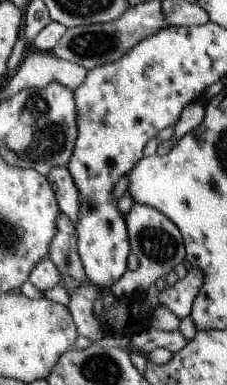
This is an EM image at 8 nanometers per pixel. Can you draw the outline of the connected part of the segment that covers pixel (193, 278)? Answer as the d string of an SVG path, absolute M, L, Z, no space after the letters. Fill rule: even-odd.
M187 266L184 278L177 279L172 286L166 285L158 291L156 294L158 306L168 308L178 319L188 316L202 281L202 273L197 268Z

